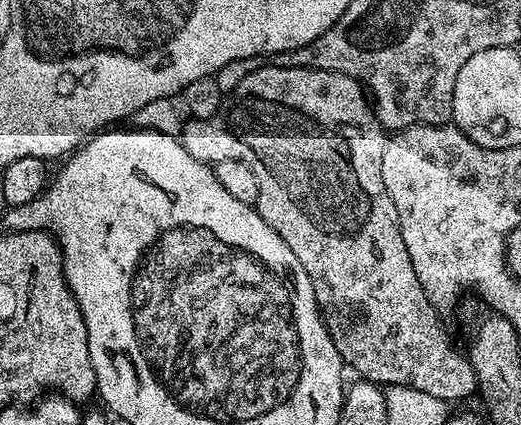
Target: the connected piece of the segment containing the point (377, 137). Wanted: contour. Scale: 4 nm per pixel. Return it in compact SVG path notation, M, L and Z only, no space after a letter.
M262 65L243 81L233 91L228 92L227 98L222 102L221 108L210 119L190 118L181 132L180 141L199 161L207 164L215 164L219 161L243 161L248 165L251 173L255 173L255 181L259 181L259 197L255 204L258 213L287 241L287 249L299 257L299 265L307 269L307 277L311 277L311 289L315 293L317 308L321 311L321 320L325 322L327 333L339 349L339 357L342 364L354 367L362 380L378 385L392 385L395 387L414 387L419 393L431 393L431 397L439 397L445 403L456 405L460 399L469 399L478 394L477 374L468 358L461 355L449 344L449 337L445 333L445 327L441 324L442 316L427 301L427 293L423 293L423 285L419 285L419 277L415 277L415 269L411 265L411 257L407 253L407 245L403 245L403 233L399 229L399 213L395 213L395 205L383 185L383 169L381 158L385 148L387 132L377 119L377 114L371 106L370 96L361 80L353 79L343 73L334 71L320 71L314 67L271 67Z

